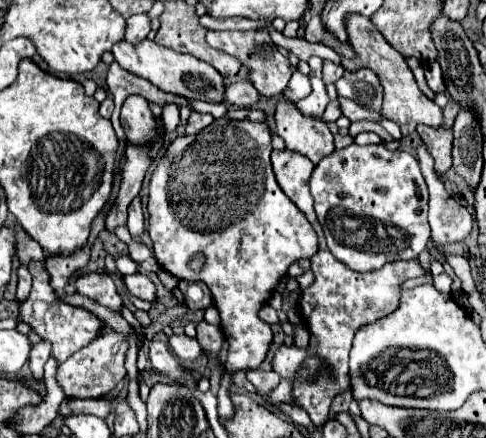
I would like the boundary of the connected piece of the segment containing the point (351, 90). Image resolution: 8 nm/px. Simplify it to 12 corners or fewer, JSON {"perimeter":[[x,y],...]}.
{"perimeter":[[369,69],[345,71],[339,97],[379,111],[383,93]]}

